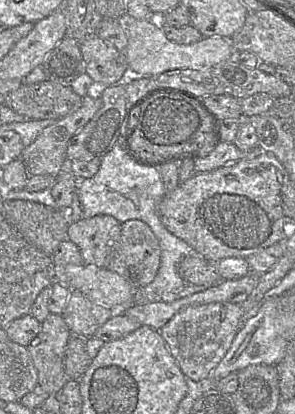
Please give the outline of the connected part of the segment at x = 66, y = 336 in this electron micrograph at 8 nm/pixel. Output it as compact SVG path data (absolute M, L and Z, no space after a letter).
M50 313L41 331L27 346L38 374L38 385L50 395L59 393L69 380L64 368L65 349L73 334L62 315Z

